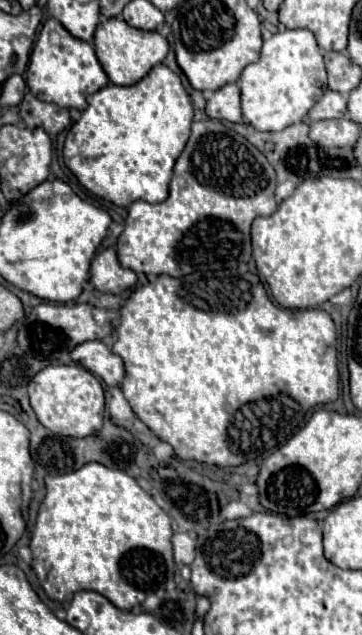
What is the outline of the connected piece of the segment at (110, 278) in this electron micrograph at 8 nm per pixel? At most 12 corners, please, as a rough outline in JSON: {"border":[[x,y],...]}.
{"border":[[109,247],[91,261],[91,283],[121,295],[137,283]]}

